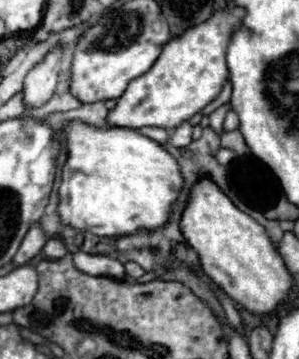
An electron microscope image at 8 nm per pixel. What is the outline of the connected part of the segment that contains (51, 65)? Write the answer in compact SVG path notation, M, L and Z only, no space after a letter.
M55 45L25 77L23 81L23 105L43 107L57 87L57 63L61 61L63 49Z

